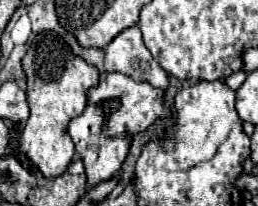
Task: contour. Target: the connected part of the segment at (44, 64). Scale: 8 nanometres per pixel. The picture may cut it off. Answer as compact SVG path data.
M39 33L27 55L23 57L23 71L27 75L27 103L31 109L29 121L21 133L21 151L33 161L43 177L57 177L65 173L73 161L75 145L67 135L67 125L87 107L87 91L97 85L97 67L73 55L69 45L55 33Z

